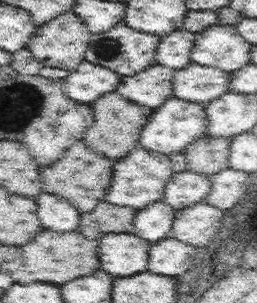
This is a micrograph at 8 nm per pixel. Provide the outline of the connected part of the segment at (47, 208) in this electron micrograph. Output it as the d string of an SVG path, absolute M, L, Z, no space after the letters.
M45 193L37 199L37 203L39 203L39 213L37 215L39 215L41 225L45 229L63 231L63 233L71 233L71 231L79 229L81 215L69 201Z

